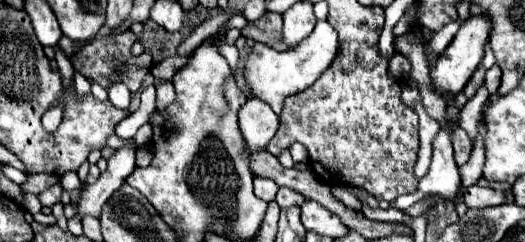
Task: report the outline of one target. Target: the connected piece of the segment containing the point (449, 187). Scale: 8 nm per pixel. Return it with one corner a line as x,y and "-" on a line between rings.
440,130
438,136
434,138
432,166
430,166
430,172
420,180
416,194
398,196
394,206
398,210
406,210
412,204
416,204
418,200
422,200
426,194
440,194
448,202
464,204
462,180
460,180
458,164
456,164
454,154
452,154
452,144
450,144
448,130

